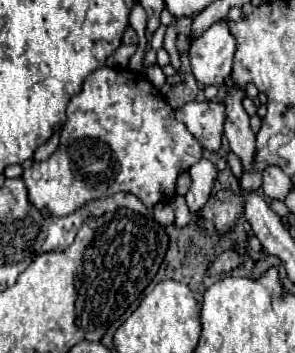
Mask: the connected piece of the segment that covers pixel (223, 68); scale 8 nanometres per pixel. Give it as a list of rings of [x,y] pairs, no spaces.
[[[226,19],[216,21],[200,39],[192,41],[192,45],[190,45],[190,65],[192,65],[192,73],[194,73],[196,81],[200,81],[204,85],[216,85],[216,87],[224,85],[224,79],[232,71],[234,51],[236,51],[236,39],[232,37],[232,33],[228,29],[228,21]]]

